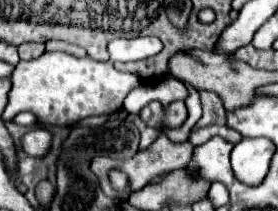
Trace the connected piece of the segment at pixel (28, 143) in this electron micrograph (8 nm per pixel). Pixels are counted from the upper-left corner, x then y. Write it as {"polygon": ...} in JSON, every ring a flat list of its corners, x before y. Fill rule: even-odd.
{"polygon":[[31,130,23,138,23,150,29,156,43,156,51,146,51,134,47,130]]}

